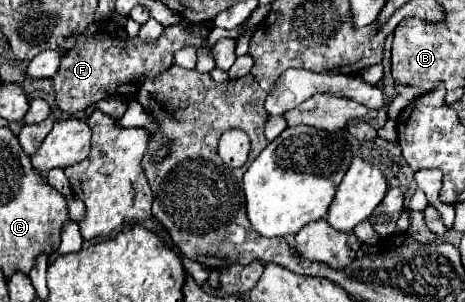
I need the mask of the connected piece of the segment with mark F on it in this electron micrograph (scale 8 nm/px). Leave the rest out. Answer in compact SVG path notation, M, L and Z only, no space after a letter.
M112 20L90 24L88 30L78 38L78 44L64 54L60 70L54 76L58 108L62 112L80 116L80 112L84 112L92 102L98 102L102 98L136 94L142 86L142 80L148 80L150 76L156 76L172 66L172 56L176 50L202 44L200 26L194 26L194 30L188 34L184 30L188 24L188 20L182 20L180 24L164 28L162 36L156 42L144 42L138 36L130 38L124 28L116 26Z

